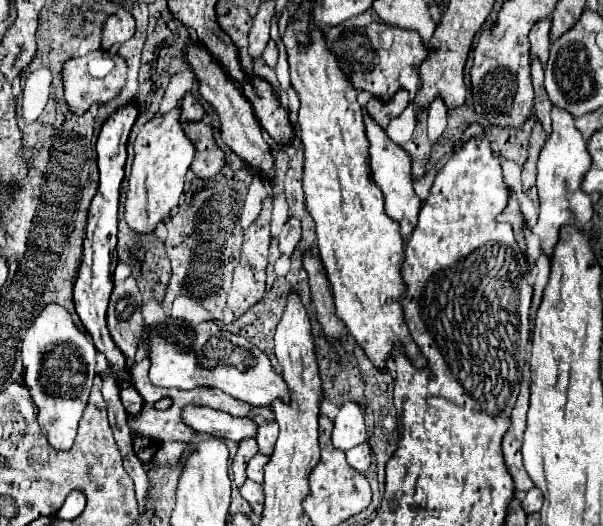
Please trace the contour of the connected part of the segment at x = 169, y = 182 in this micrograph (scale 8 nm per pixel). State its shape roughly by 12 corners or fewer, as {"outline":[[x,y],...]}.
{"outline":[[179,113],[135,139],[125,221],[151,233],[179,203],[195,145]]}

